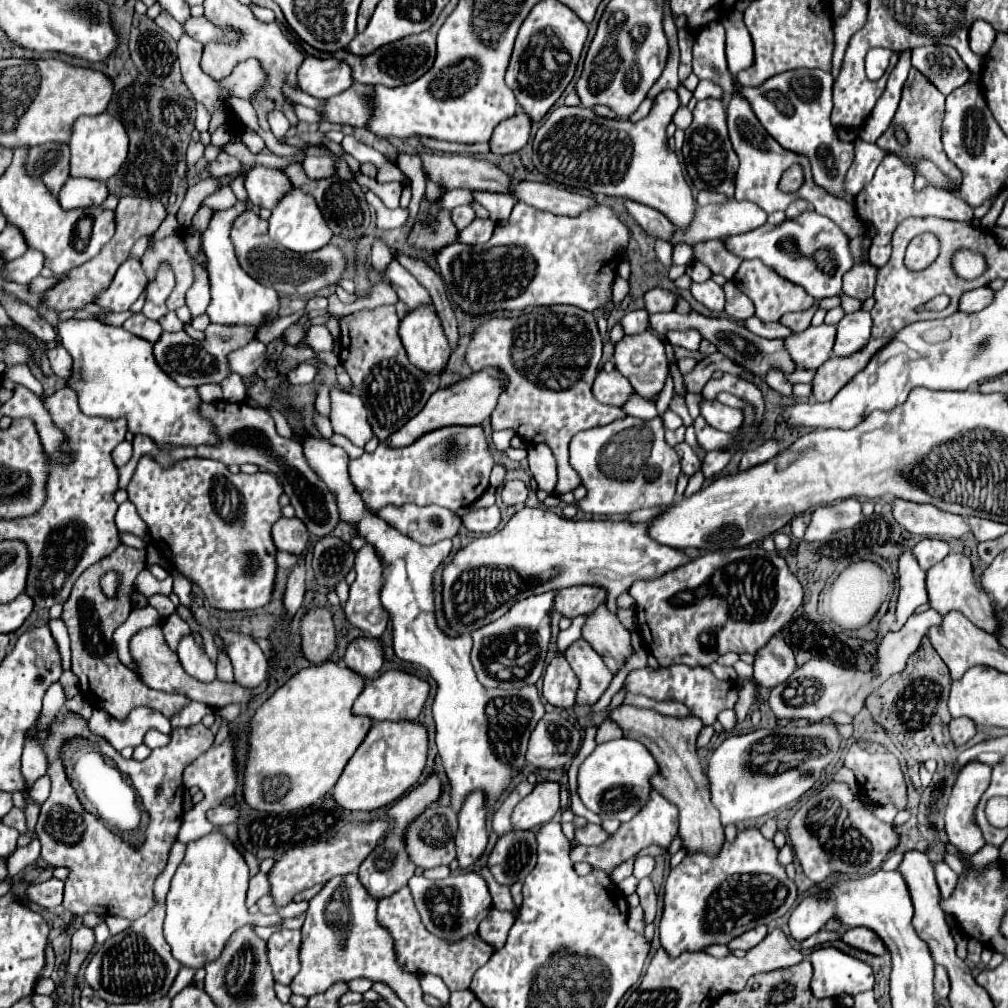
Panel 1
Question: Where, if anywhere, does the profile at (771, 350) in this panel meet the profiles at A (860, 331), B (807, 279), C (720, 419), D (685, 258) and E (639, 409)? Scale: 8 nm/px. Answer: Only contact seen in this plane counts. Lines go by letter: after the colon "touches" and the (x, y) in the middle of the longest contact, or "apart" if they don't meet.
A: apart
B: apart
C: apart
D: apart
E: apart

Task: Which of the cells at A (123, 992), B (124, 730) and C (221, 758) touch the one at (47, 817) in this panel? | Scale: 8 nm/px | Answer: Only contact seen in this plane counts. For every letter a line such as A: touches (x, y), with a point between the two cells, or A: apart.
A: touches (143, 914)
B: touches (102, 738)
C: touches (190, 764)

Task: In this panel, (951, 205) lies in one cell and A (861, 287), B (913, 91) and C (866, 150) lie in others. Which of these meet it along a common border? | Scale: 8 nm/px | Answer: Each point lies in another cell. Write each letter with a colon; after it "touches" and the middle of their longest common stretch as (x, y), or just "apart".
A: touches (871, 264)
B: touches (902, 160)
C: touches (872, 177)

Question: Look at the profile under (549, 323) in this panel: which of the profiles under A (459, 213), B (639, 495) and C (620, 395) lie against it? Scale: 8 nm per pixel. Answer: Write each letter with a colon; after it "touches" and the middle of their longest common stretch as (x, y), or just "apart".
A: apart
B: touches (586, 430)
C: touches (598, 399)

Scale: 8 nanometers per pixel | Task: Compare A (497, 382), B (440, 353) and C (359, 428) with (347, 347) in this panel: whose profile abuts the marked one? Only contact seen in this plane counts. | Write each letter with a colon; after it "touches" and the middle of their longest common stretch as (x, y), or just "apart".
A: touches (413, 416)
B: touches (408, 357)
C: touches (366, 410)

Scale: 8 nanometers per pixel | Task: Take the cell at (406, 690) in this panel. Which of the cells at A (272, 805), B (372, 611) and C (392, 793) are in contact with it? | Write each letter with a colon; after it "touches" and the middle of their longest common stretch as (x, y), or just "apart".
A: touches (353, 704)
B: apart
C: touches (396, 720)

